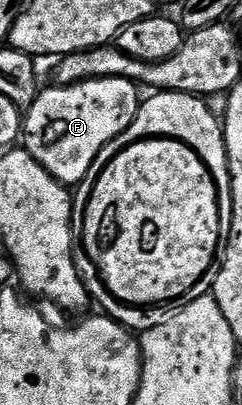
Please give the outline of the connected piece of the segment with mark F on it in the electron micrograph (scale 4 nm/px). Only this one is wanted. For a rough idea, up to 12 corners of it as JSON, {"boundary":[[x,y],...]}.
{"boundary":[[116,76],[51,86],[22,147],[62,184],[129,130],[140,85]]}

